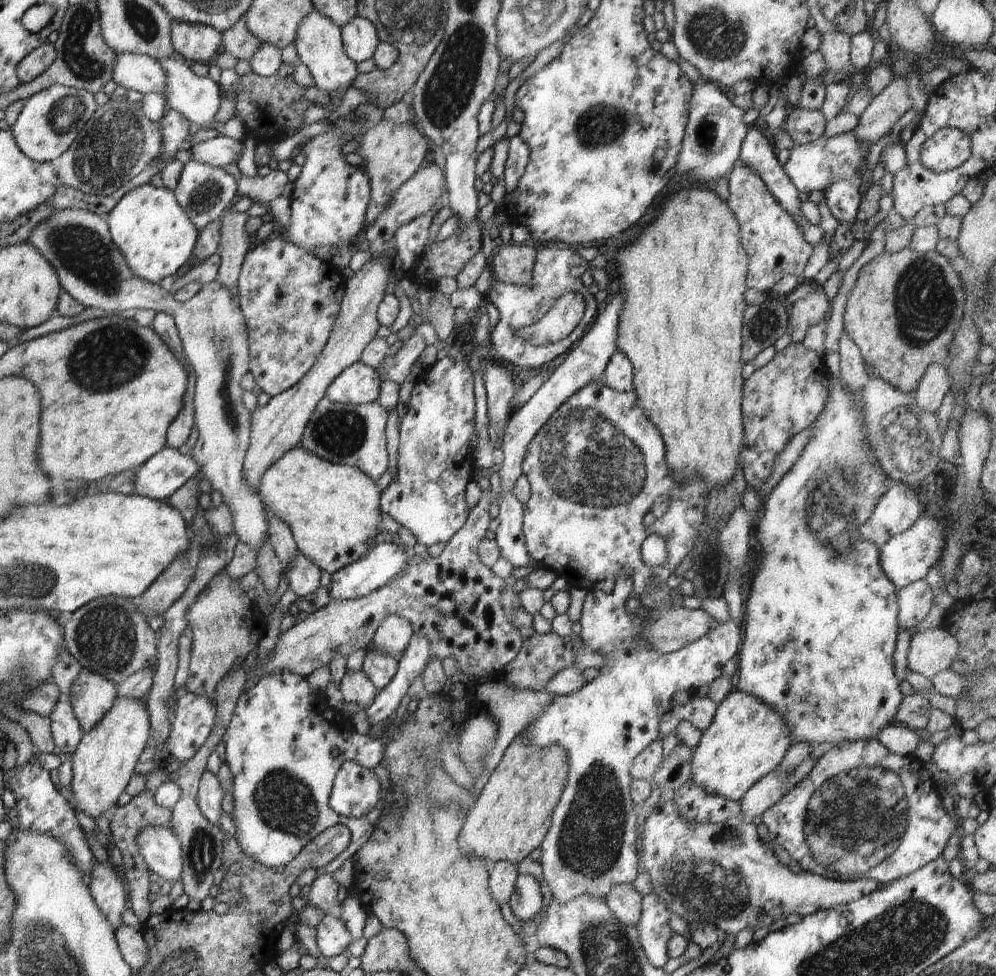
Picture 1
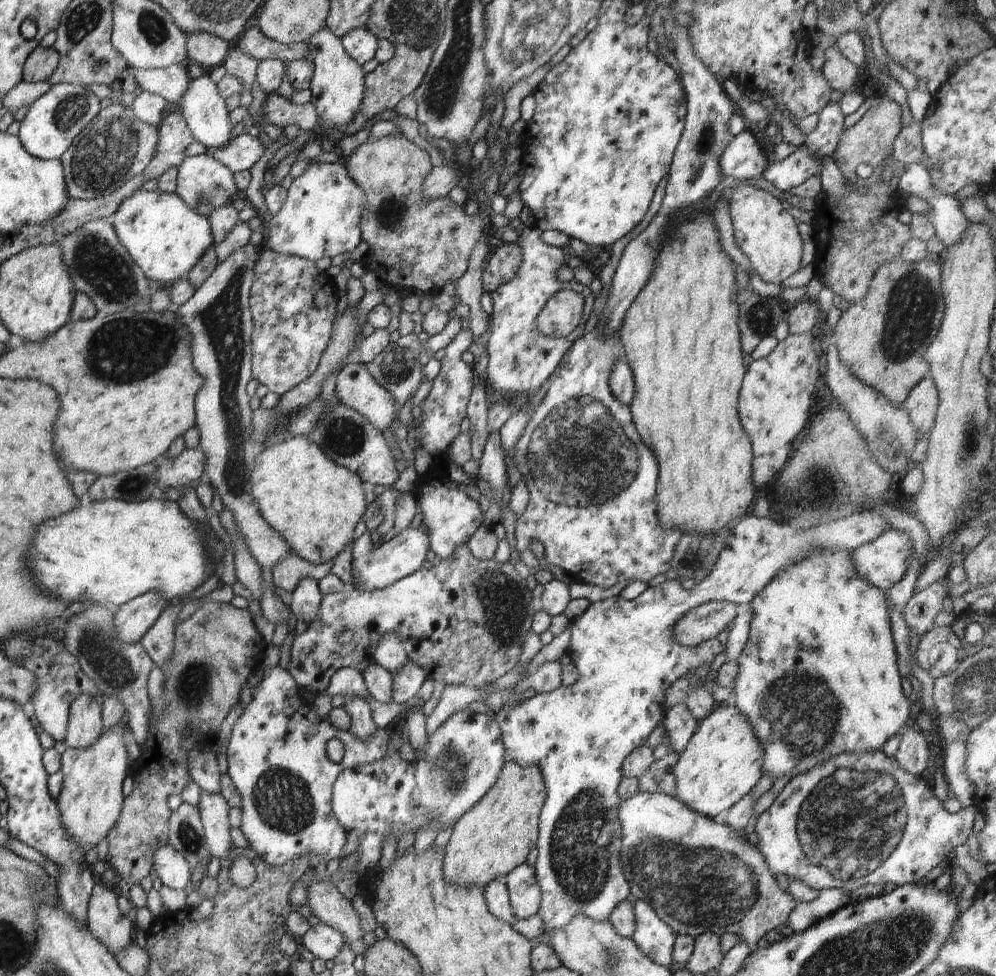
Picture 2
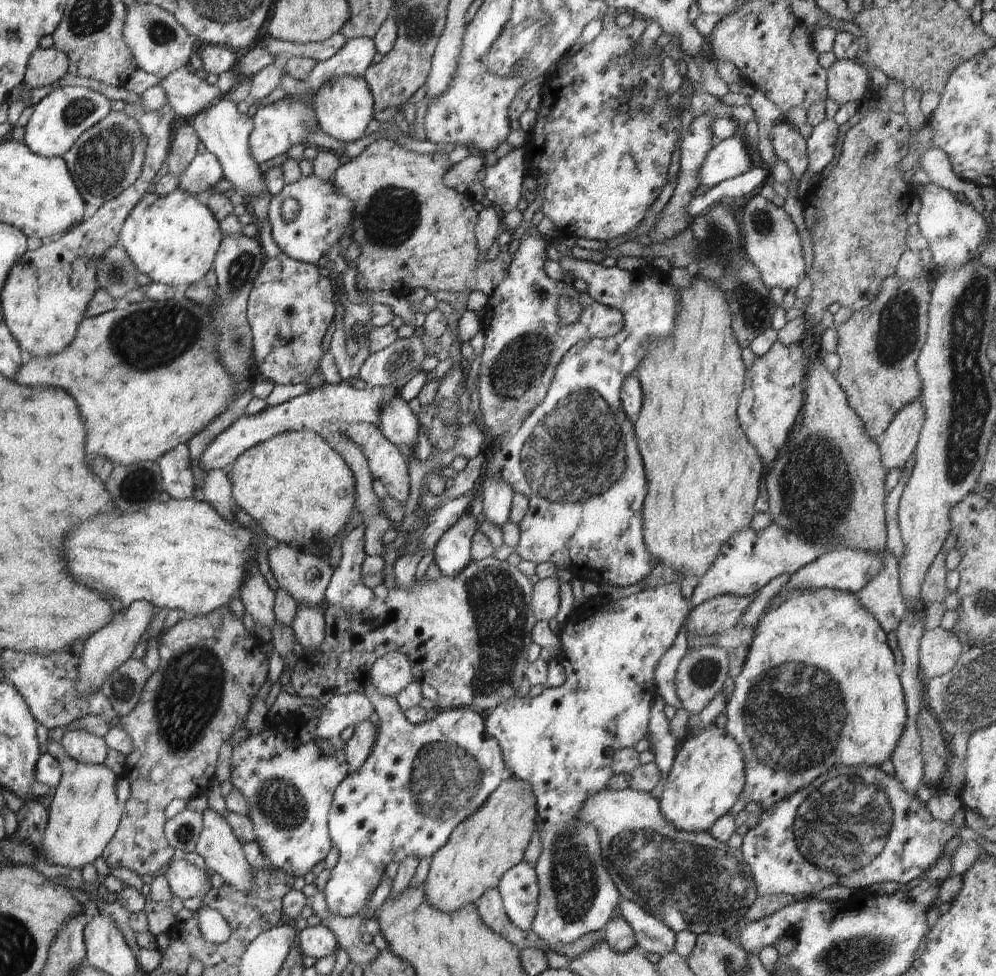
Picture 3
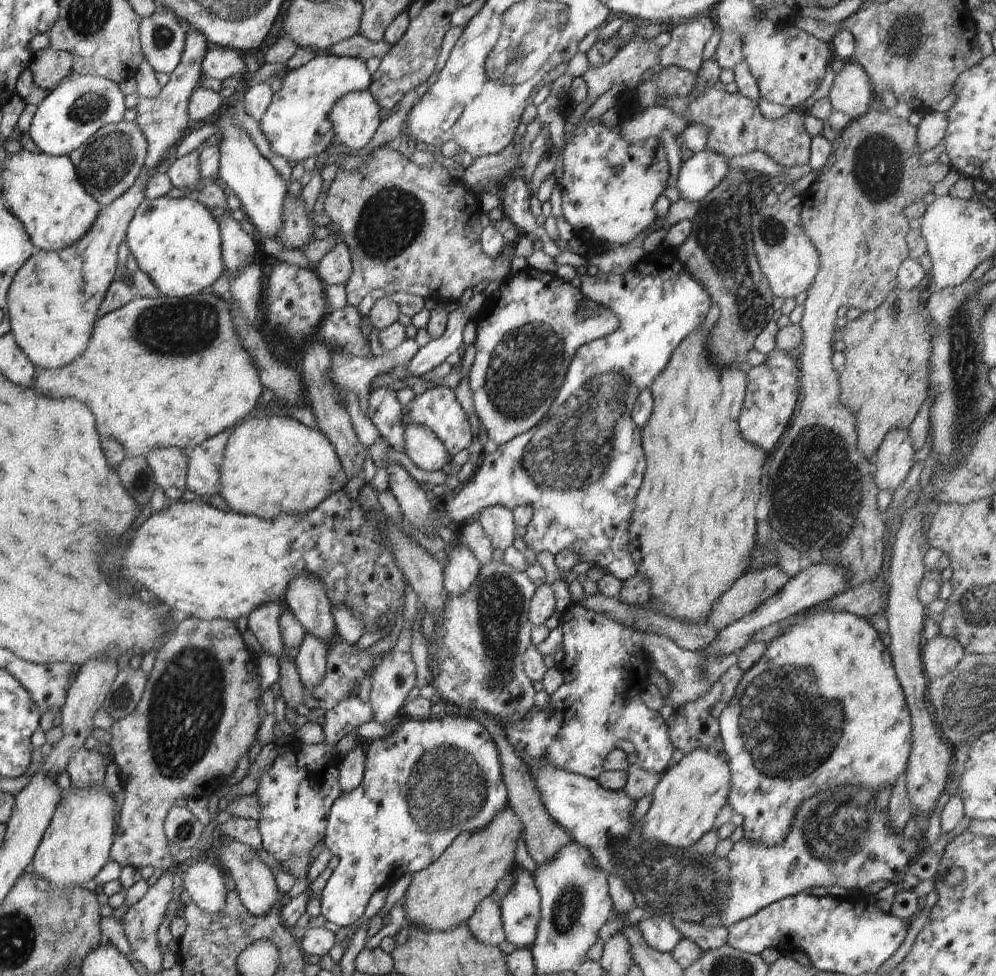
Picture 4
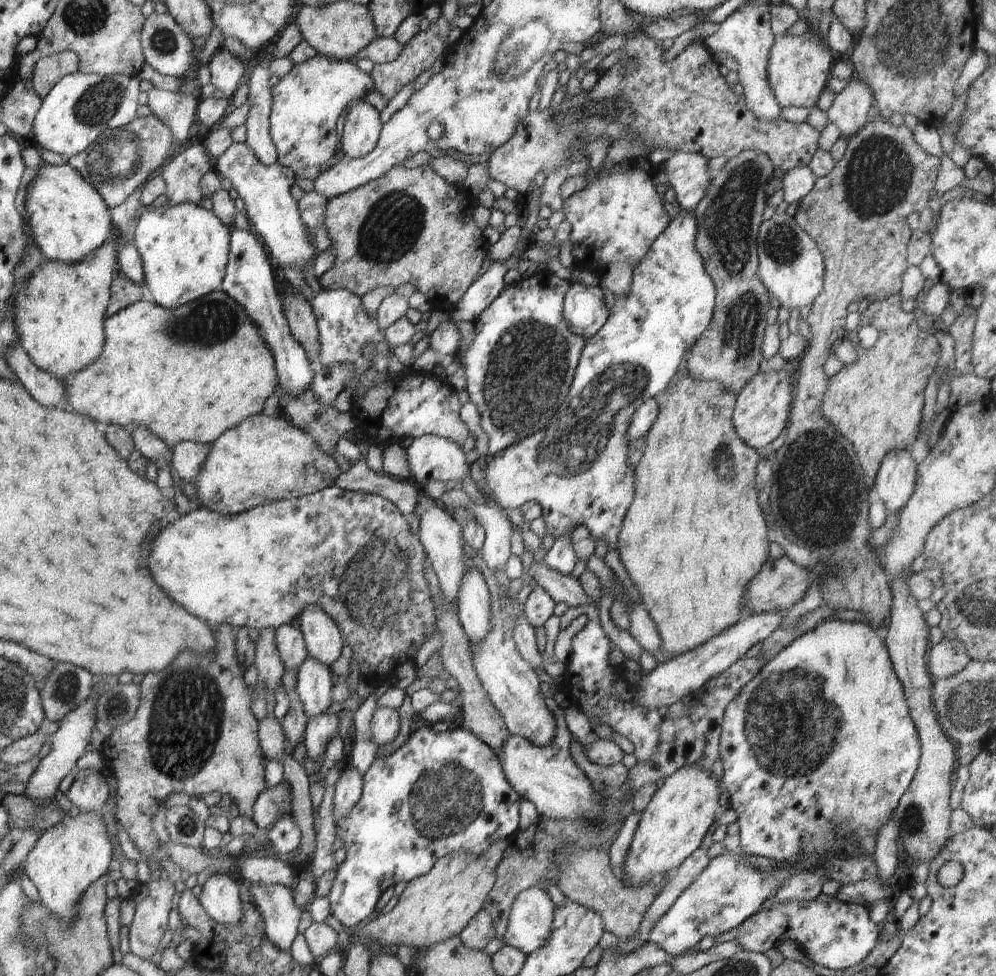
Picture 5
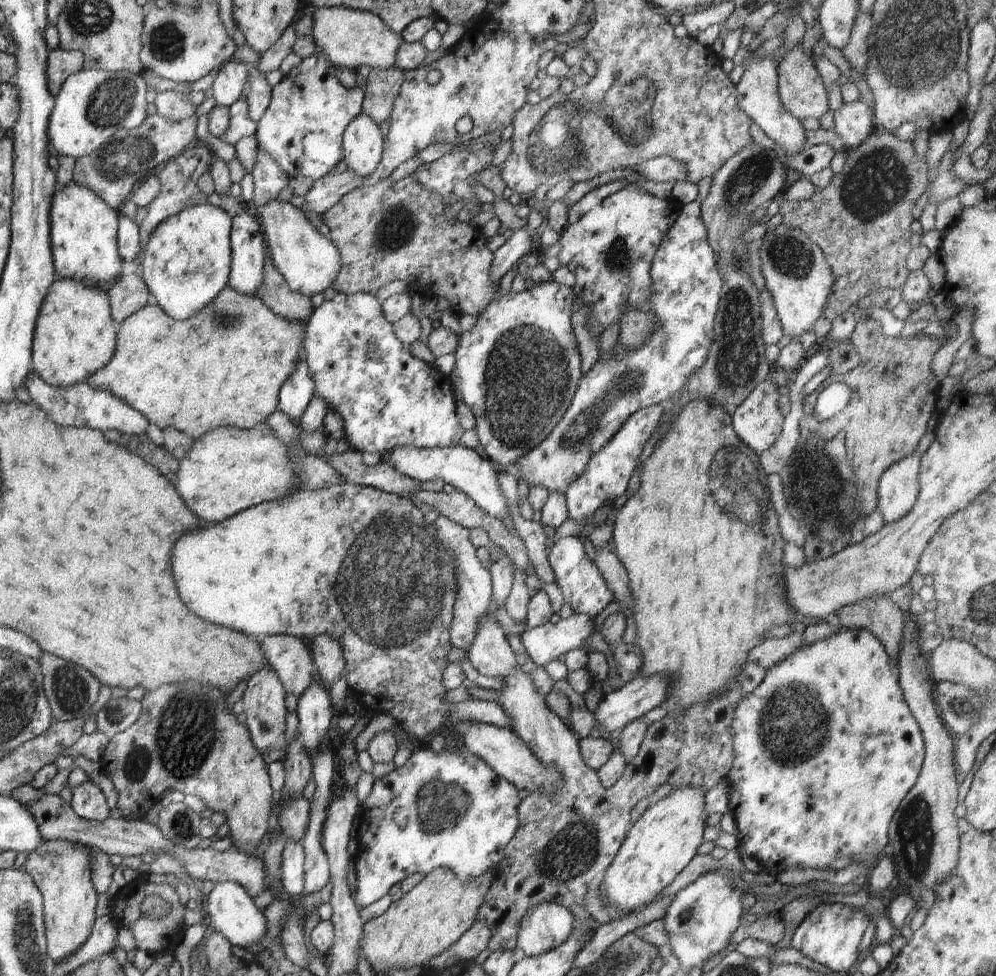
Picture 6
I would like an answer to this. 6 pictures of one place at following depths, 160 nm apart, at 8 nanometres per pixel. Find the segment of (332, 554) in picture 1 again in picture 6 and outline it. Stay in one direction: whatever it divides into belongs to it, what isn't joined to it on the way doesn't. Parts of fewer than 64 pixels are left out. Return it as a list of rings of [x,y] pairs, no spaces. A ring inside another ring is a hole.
[[[258,424],[252,429],[220,426],[192,439],[190,450],[186,450],[186,456],[178,462],[173,485],[180,492],[182,502],[193,514],[214,524],[224,522],[242,510],[286,497],[290,492],[295,493],[298,480],[294,476],[290,458],[286,458],[286,446],[282,440],[272,434],[267,424]]]

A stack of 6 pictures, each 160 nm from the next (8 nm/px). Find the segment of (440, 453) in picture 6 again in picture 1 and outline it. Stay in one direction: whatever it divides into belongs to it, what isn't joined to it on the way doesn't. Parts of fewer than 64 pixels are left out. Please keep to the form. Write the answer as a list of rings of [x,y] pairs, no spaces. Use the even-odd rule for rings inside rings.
[[[361,360],[343,370],[326,389],[325,397],[333,403],[365,405],[376,401],[380,392],[376,370]]]

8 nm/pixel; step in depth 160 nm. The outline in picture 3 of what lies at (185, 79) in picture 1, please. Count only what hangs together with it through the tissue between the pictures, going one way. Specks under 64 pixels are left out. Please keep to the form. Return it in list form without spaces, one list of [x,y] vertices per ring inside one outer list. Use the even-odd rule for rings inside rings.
[[[224,98],[218,104],[212,104],[206,110],[196,113],[190,124],[197,133],[199,142],[206,146],[206,151],[216,156],[224,178],[232,183],[235,191],[248,196],[250,201],[268,191],[268,184],[264,180],[265,172],[261,170],[258,160],[250,156],[248,147],[248,140],[253,130],[253,118],[238,112],[236,104]]]

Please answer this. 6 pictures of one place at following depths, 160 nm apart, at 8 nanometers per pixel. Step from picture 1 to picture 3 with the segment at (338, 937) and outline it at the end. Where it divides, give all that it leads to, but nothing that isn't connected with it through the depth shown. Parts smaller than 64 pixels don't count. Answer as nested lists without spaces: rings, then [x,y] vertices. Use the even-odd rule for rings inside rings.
[[[326,926],[307,927],[297,934],[296,944],[303,956],[324,958],[334,954],[338,942],[336,936]]]

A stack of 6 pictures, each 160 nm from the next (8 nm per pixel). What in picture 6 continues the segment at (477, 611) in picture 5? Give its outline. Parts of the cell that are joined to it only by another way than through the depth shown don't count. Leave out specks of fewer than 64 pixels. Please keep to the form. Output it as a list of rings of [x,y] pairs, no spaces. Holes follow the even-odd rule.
[[[486,614],[480,620],[476,638],[467,655],[472,666],[488,678],[506,678],[518,666],[516,654],[510,647],[504,630],[491,614]]]

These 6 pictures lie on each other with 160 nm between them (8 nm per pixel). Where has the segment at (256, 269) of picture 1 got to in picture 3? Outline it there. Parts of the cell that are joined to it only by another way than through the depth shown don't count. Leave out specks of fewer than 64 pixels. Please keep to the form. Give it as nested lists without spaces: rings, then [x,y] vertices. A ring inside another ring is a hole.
[[[281,253],[276,258],[265,259],[263,268],[255,279],[247,301],[247,322],[253,342],[254,362],[258,368],[258,379],[267,379],[274,385],[296,385],[306,380],[319,368],[326,353],[322,342],[335,319],[336,292],[332,277],[325,278],[318,267],[298,261]]]

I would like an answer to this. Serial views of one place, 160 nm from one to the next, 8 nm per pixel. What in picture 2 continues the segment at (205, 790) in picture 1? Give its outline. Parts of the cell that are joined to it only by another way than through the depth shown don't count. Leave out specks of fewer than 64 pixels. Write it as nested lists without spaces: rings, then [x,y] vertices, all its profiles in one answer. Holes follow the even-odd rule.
[[[202,792],[197,808],[210,856],[224,860],[233,845],[226,800],[223,800],[220,794]]]

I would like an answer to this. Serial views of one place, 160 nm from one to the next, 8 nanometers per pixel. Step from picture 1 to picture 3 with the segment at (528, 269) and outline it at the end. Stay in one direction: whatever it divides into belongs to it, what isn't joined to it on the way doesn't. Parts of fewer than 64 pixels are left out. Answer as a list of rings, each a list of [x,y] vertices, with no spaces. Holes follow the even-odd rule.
[[[380,138],[372,144],[369,144],[362,154],[352,158],[347,164],[341,165],[333,175],[334,188],[338,194],[344,194],[346,198],[350,198],[352,202],[352,231],[351,240],[357,242],[361,248],[358,260],[353,264],[356,268],[356,285],[360,291],[371,292],[386,290],[394,294],[397,298],[407,298],[416,288],[424,288],[428,291],[428,294],[438,291],[456,292],[483,292],[487,297],[492,295],[492,292],[506,279],[508,270],[512,264],[513,255],[509,252],[501,252],[494,260],[480,261],[478,246],[476,245],[475,228],[479,220],[479,214],[474,210],[475,202],[472,200],[472,196],[465,192],[460,194],[455,189],[446,186],[444,177],[448,170],[451,168],[449,161],[449,154],[439,151],[438,153],[432,153],[428,155],[416,154],[408,151],[403,147],[400,147],[392,140],[386,140],[386,138]]]

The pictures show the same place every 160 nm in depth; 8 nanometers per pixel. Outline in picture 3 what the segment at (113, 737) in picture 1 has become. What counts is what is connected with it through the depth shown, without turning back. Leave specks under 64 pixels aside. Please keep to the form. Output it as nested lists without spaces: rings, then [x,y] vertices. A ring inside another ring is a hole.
[[[48,738],[47,753],[60,764],[62,778],[52,792],[48,823],[38,850],[50,865],[71,868],[78,875],[82,868],[98,860],[118,831],[123,806],[116,796],[117,775],[105,764],[80,764],[72,760],[60,742]]]

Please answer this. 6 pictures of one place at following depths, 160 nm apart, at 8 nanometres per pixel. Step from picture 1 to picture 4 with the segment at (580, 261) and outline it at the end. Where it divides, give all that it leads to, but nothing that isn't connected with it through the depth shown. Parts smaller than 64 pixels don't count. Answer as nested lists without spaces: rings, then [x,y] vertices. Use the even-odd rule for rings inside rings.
[[[528,266],[519,274],[510,273],[497,290],[485,298],[475,320],[477,339],[476,355],[469,373],[469,384],[476,415],[484,424],[491,447],[504,444],[530,430],[550,408],[563,386],[574,353],[586,343],[612,334],[619,327],[619,318],[613,310],[600,305],[589,317],[578,316],[585,296],[570,281],[557,273],[545,273]]]

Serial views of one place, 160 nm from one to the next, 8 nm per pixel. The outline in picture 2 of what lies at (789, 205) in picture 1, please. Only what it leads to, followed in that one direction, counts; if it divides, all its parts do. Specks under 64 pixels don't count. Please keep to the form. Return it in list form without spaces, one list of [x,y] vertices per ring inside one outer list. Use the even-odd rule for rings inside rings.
[[[747,129],[732,138],[720,156],[722,176],[729,181],[762,178],[768,166],[760,144]]]

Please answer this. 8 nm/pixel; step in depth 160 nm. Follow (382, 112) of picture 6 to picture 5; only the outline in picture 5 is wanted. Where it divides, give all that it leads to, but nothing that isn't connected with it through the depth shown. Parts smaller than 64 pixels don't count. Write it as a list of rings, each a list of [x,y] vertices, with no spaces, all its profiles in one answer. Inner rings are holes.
[[[440,16],[437,22],[431,23],[430,27],[416,34],[412,37],[402,49],[402,52],[398,55],[396,60],[389,63],[382,63],[381,65],[376,65],[371,72],[370,76],[373,78],[373,83],[375,84],[374,91],[379,92],[386,100],[392,100],[400,89],[406,84],[414,81],[424,70],[432,67],[434,62],[438,60],[440,54],[444,54],[446,48],[444,46],[444,41],[447,38],[448,32],[451,30],[451,25],[446,21],[443,16]]]

